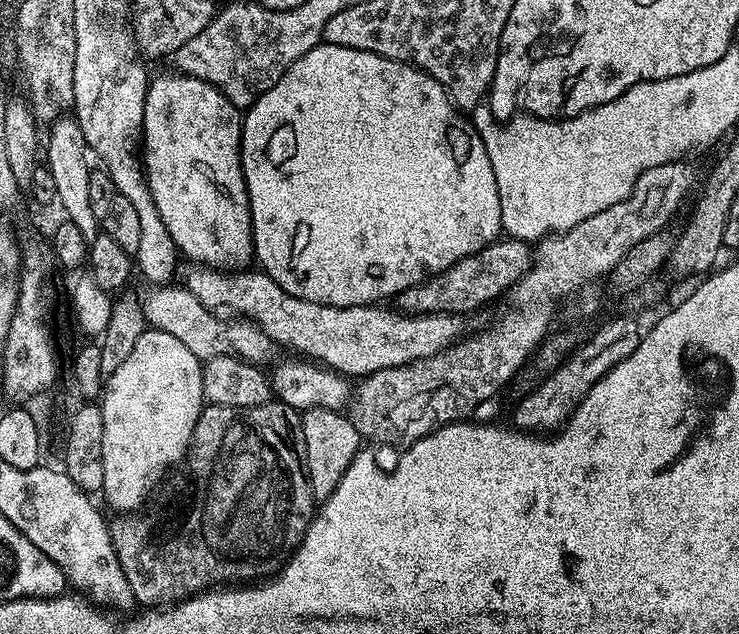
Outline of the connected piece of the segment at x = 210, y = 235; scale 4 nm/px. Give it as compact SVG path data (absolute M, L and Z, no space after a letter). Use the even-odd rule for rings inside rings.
M169 70L165 76L151 77L148 85L148 93L144 99L144 126L142 129L143 143L152 144L152 152L143 153L142 167L144 178L148 181L148 189L154 198L154 206L170 234L170 238L186 255L200 266L219 268L221 270L244 270L253 263L252 250L252 216L248 210L248 187L244 182L244 171L240 166L240 129L242 127L241 113L229 102L214 86L210 86L204 80L193 76L186 76L183 72Z

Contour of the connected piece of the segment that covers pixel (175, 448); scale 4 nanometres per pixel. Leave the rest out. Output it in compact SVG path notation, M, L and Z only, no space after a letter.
M148 328L140 335L138 342L134 342L130 358L126 358L126 362L122 362L122 366L107 377L99 401L102 414L102 496L108 499L110 507L116 508L112 510L117 513L131 514L143 509L150 493L161 483L160 475L171 464L179 465L183 461L194 426L206 404L201 367L202 361L190 354L190 350L186 350L174 334Z

